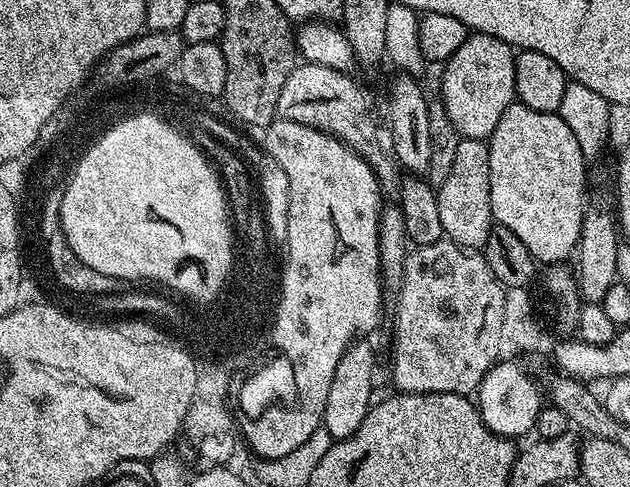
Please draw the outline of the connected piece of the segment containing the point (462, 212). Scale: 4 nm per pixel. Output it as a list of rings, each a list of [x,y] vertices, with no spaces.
[[[461,138],[454,156],[454,165],[446,181],[435,188],[438,213],[445,236],[460,247],[482,249],[494,226],[490,205],[490,153],[483,139]]]

